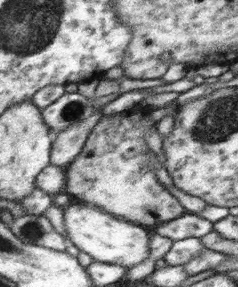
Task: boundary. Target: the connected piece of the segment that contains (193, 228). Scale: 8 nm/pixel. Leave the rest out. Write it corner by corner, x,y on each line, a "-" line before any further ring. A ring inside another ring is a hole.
188,213
183,217
157,225
153,232
176,241
185,238
202,238
214,230
212,221
206,220
200,214

